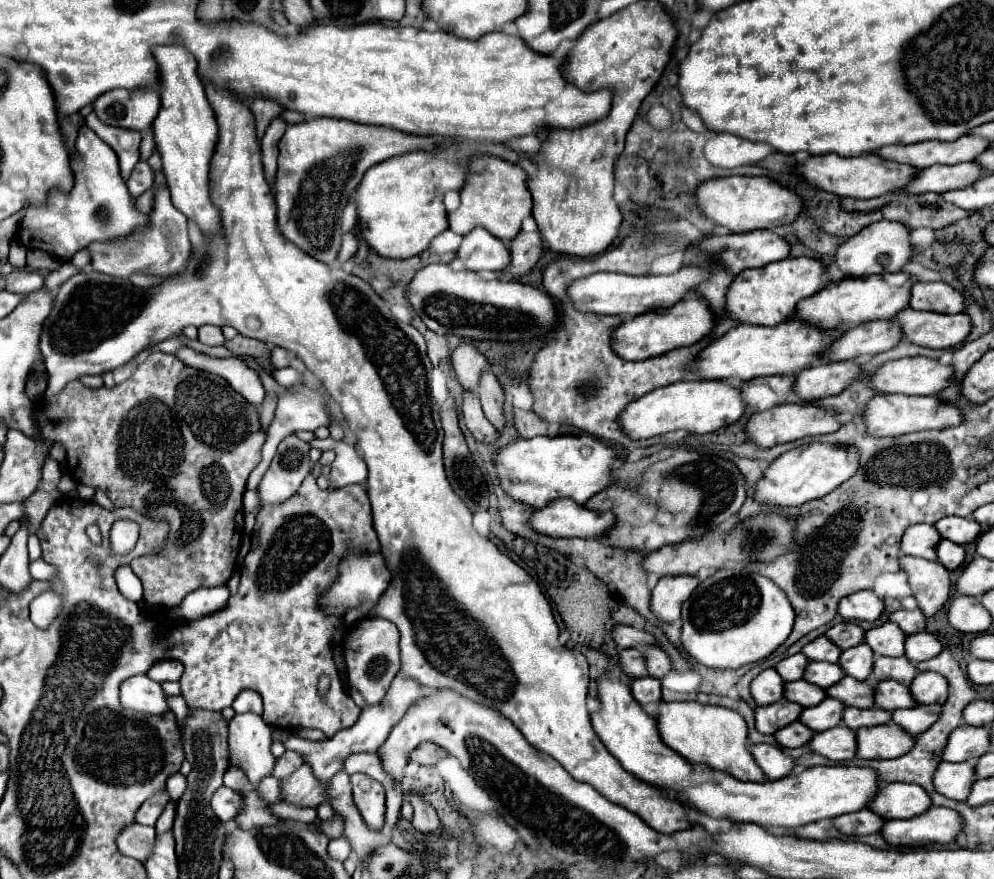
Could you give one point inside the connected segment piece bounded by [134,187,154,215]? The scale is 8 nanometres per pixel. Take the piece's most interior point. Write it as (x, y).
(144, 203)

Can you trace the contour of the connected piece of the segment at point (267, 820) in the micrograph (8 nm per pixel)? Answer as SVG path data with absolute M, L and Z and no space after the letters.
M256 793L244 797L244 811L236 817L236 823L242 829L252 829L260 825L274 825L278 819L268 811L268 803L262 801Z

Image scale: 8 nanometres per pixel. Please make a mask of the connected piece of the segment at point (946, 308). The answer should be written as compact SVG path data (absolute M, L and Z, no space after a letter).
M944 281L914 283L910 291L910 307L920 309L920 311L962 313L964 297Z

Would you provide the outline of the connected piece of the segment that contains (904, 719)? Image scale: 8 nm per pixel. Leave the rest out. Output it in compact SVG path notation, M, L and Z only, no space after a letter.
M916 705L912 709L898 709L892 711L892 723L900 725L906 733L916 737L938 719L940 711L940 705Z

